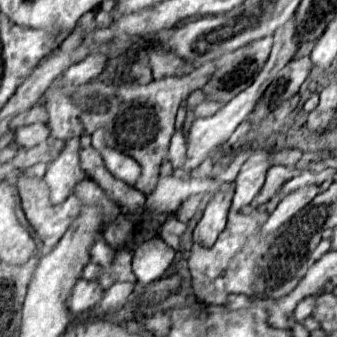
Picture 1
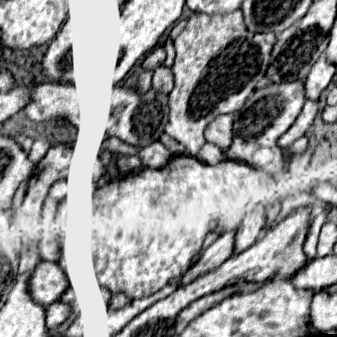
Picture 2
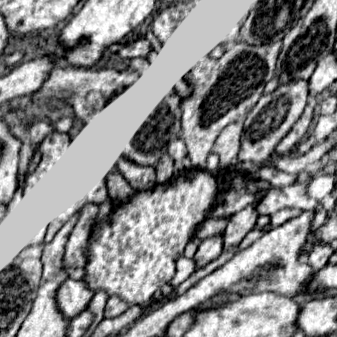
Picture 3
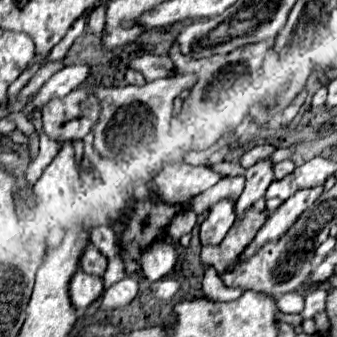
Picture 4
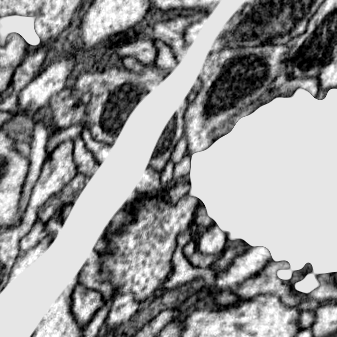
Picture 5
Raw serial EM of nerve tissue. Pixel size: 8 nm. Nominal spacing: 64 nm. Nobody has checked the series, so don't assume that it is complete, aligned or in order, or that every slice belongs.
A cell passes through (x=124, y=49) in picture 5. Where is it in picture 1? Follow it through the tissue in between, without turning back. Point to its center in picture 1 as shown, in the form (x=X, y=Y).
(x=169, y=65)

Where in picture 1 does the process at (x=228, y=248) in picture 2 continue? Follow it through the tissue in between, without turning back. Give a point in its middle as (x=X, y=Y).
(x=214, y=220)

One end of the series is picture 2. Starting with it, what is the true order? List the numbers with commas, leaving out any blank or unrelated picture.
2, 3, 5, 4, 1

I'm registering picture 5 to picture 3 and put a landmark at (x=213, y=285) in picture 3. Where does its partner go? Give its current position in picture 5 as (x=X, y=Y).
(x=215, y=285)

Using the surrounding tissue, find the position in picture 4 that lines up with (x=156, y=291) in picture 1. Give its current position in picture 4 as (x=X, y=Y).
(x=164, y=287)

